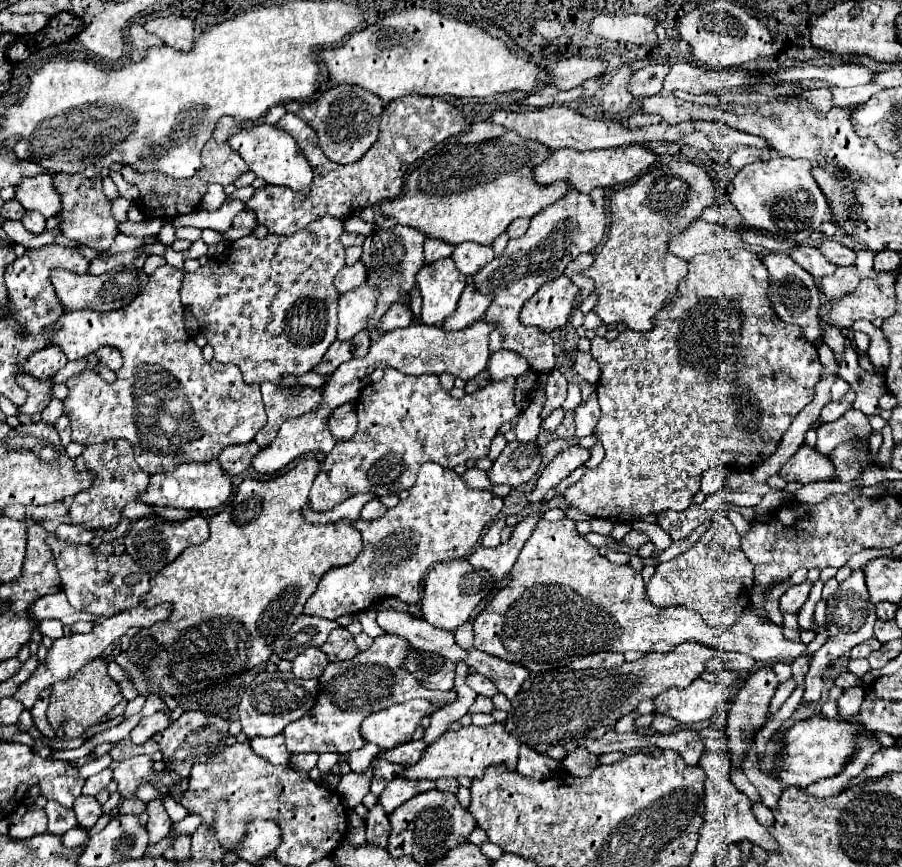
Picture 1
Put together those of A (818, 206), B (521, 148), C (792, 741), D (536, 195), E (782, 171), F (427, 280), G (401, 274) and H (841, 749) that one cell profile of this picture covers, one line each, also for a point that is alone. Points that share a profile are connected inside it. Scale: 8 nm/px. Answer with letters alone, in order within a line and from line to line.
A E
B D
C H
F
G

